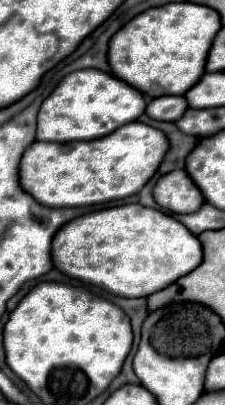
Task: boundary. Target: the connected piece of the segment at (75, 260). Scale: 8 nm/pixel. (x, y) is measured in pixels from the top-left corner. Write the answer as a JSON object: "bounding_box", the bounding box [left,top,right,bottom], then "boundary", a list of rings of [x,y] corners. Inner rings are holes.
{"bounding_box":[52,204,202,298],"boundary":[[[140,204],[88,212],[64,224],[52,240],[52,262],[62,274],[122,298],[150,296],[202,262],[202,246],[176,218]]]}

